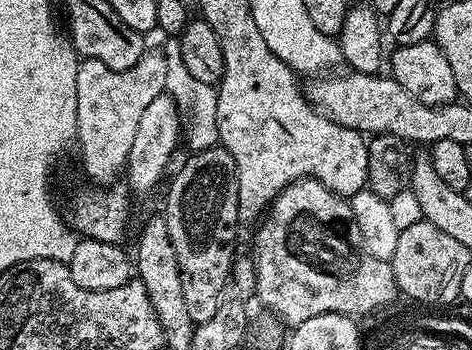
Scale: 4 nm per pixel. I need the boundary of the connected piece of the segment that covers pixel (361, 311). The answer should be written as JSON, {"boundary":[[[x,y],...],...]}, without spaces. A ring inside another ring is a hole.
{"boundary":[[[297,179],[276,195],[267,211],[267,217],[262,218],[256,228],[257,236],[251,248],[257,266],[255,299],[265,306],[262,308],[266,312],[276,315],[286,328],[298,327],[303,321],[311,321],[311,317],[320,315],[369,315],[372,308],[379,307],[390,295],[399,295],[388,259],[371,257],[371,253],[362,251],[346,196],[336,195],[317,179]]]}

